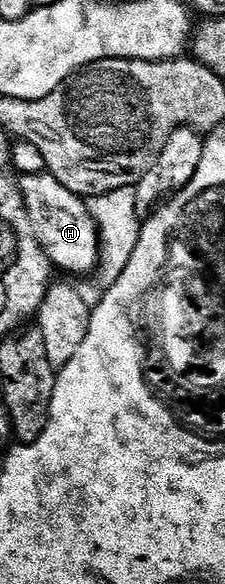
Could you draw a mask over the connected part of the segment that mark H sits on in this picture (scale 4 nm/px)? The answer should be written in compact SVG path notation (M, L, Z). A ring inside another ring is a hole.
M40 174L38 176L23 176L21 180L23 199L27 203L27 212L35 223L39 245L45 250L45 254L51 259L56 269L64 268L67 272L91 272L100 267L101 243L100 231L95 220L91 216L88 201L76 192L70 192L66 185L62 184L56 176Z

